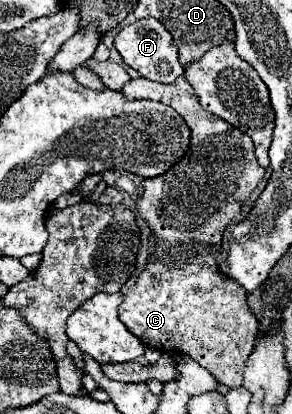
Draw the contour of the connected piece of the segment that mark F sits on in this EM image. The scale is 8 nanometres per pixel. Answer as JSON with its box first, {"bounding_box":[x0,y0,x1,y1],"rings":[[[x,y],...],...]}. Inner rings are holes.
{"bounding_box":[114,18,184,82],"rings":[[[156,18],[136,20],[134,24],[128,24],[126,28],[122,28],[114,38],[114,48],[118,50],[122,60],[130,68],[134,68],[142,78],[156,80],[156,82],[176,82],[176,78],[184,74],[184,68],[178,62],[178,48],[172,42],[170,32]]]}

